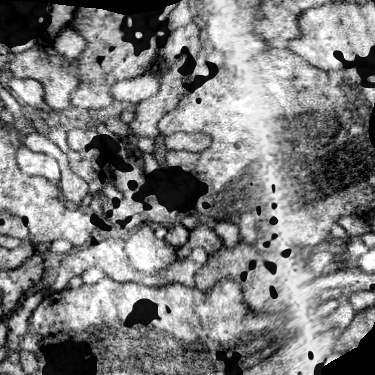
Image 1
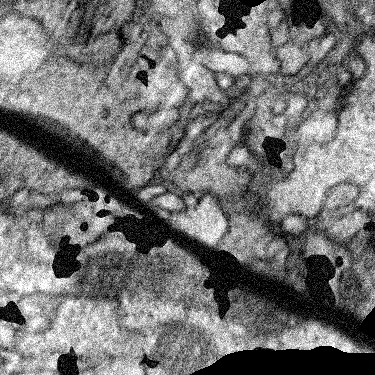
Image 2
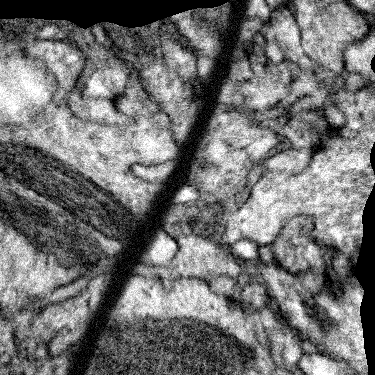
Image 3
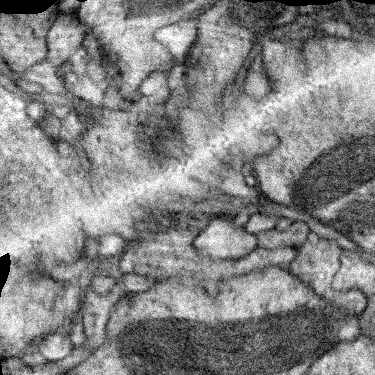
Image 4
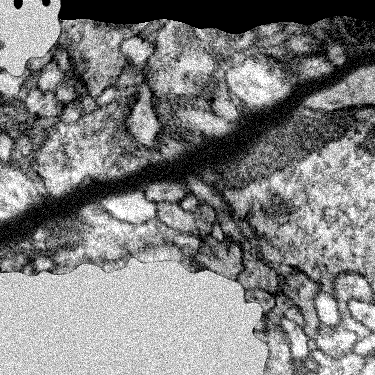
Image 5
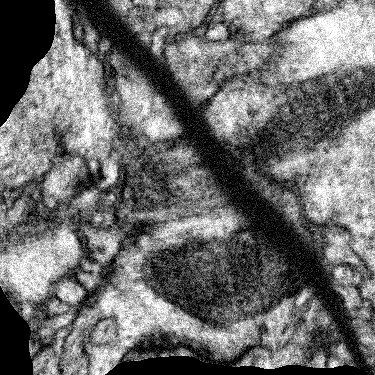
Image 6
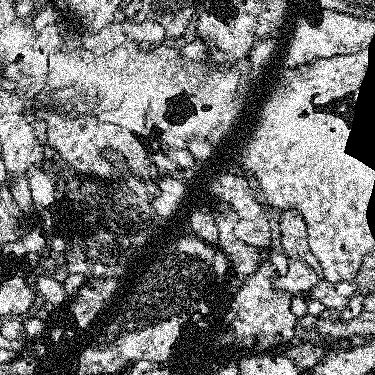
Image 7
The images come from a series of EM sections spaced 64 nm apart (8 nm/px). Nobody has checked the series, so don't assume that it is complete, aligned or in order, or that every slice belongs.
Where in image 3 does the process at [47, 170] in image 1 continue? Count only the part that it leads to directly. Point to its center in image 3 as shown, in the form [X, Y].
[287, 161]

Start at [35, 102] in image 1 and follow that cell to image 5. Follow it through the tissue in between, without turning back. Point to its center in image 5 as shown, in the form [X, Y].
[8, 83]

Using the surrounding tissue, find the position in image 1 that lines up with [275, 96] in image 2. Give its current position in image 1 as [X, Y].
[77, 131]

